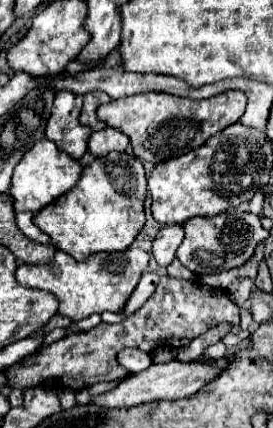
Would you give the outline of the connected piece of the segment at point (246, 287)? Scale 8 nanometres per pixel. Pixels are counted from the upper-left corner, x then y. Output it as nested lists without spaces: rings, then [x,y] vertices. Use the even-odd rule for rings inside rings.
[[[243,278],[232,282],[227,288],[229,298],[237,305],[242,305],[247,301],[254,286],[254,280]]]

